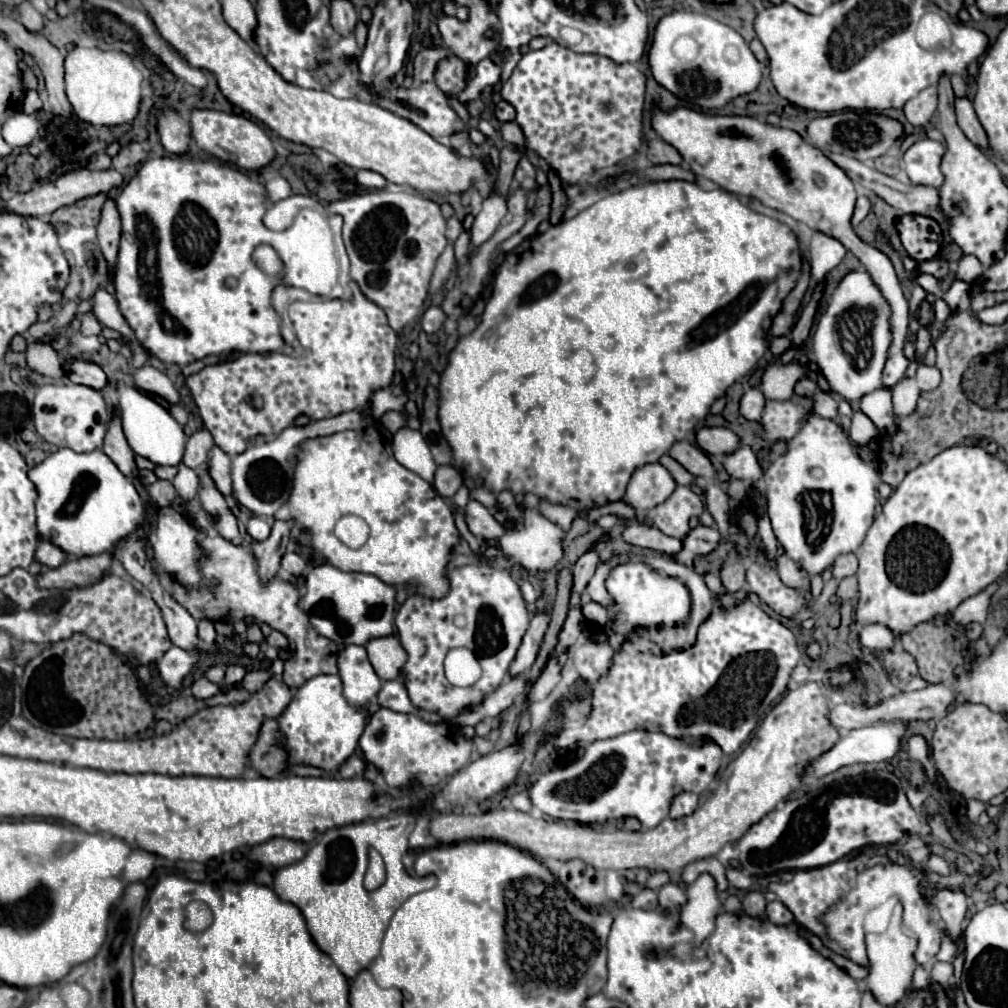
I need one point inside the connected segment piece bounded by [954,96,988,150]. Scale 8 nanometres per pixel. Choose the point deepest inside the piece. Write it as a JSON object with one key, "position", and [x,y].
{"position":[967,120]}

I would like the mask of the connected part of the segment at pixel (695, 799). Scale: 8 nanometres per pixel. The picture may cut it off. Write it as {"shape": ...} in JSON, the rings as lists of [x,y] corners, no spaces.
{"shape":[[[680,794],[678,798],[674,798],[672,802],[672,810],[670,810],[670,818],[682,818],[682,816],[690,816],[700,804],[700,796],[698,794]]]}

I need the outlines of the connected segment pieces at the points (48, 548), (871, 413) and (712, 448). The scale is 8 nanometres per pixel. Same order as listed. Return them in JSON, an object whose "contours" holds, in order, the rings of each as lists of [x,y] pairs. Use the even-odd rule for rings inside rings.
{"contours":[[[[40,540],[38,548],[36,548],[36,560],[42,562],[46,568],[58,568],[66,560],[66,554],[62,550],[58,550],[58,546],[54,546],[46,540]]],[[[878,388],[872,394],[866,394],[866,398],[860,400],[860,410],[876,424],[876,428],[886,434],[896,428],[894,410],[892,410],[892,396],[890,390]]],[[[702,428],[696,434],[696,440],[700,448],[712,456],[728,456],[740,448],[738,434],[734,436],[734,432],[728,428]]]]}

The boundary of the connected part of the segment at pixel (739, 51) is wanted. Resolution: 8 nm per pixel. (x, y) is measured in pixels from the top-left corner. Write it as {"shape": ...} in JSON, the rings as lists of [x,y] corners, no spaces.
{"shape":[[[674,12],[670,16],[664,16],[656,26],[654,44],[648,58],[656,82],[692,108],[722,108],[730,100],[756,90],[762,80],[762,66],[748,44],[742,40],[742,36],[726,24],[694,12]]]}

